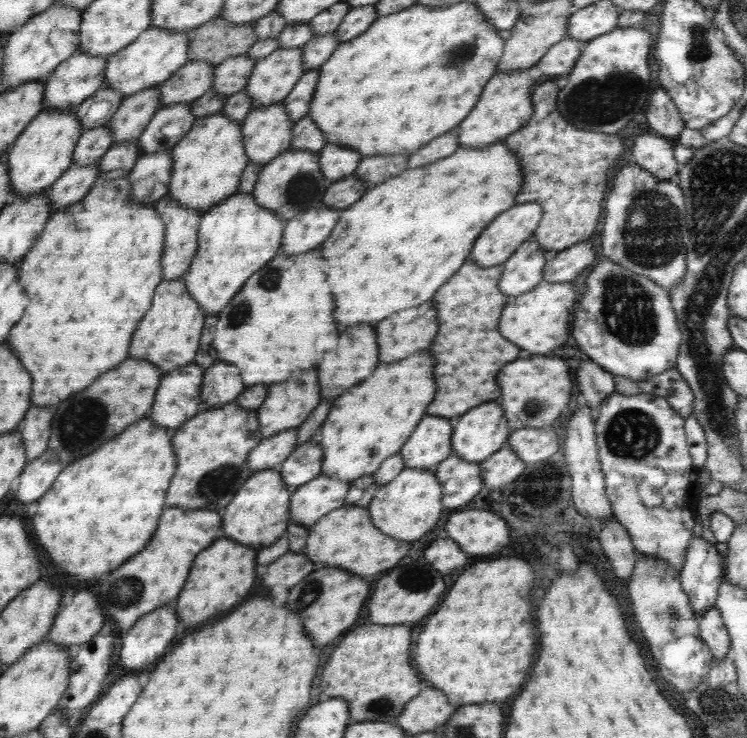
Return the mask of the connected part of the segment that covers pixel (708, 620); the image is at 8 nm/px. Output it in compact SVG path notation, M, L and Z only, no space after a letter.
M715 604L708 607L699 619L699 637L705 643L711 658L722 659L730 655L730 636Z

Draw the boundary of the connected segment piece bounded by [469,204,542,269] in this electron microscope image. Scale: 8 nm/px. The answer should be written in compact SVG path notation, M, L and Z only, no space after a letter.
M538 204L512 206L510 210L500 214L496 220L492 220L488 224L488 228L476 238L469 258L476 262L477 266L484 269L503 264L522 242L528 237L534 236L533 232L536 230L538 222L540 222L540 216L542 216L542 210L540 210Z

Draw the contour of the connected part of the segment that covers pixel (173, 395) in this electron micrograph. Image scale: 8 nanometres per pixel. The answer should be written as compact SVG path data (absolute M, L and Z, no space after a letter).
M194 362L180 372L172 370L172 376L164 372L149 420L173 433L193 418L202 408L203 378L204 371Z

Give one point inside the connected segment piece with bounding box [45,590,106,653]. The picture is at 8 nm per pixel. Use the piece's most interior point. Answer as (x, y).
(77, 623)

